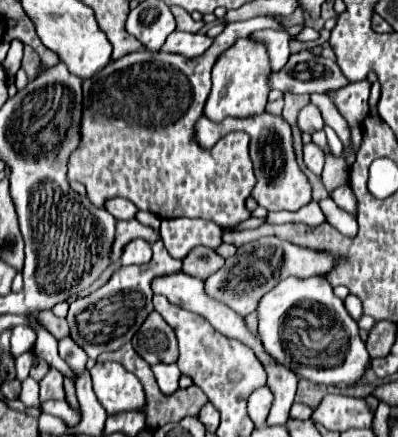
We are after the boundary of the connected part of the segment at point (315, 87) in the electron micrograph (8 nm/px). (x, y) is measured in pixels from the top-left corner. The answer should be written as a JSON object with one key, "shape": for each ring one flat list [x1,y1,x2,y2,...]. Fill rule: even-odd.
{"shape":[[300,51,290,55,282,71,270,73,268,85,290,93,326,93,348,85,348,81,342,77,336,61,312,55,310,51]]}

